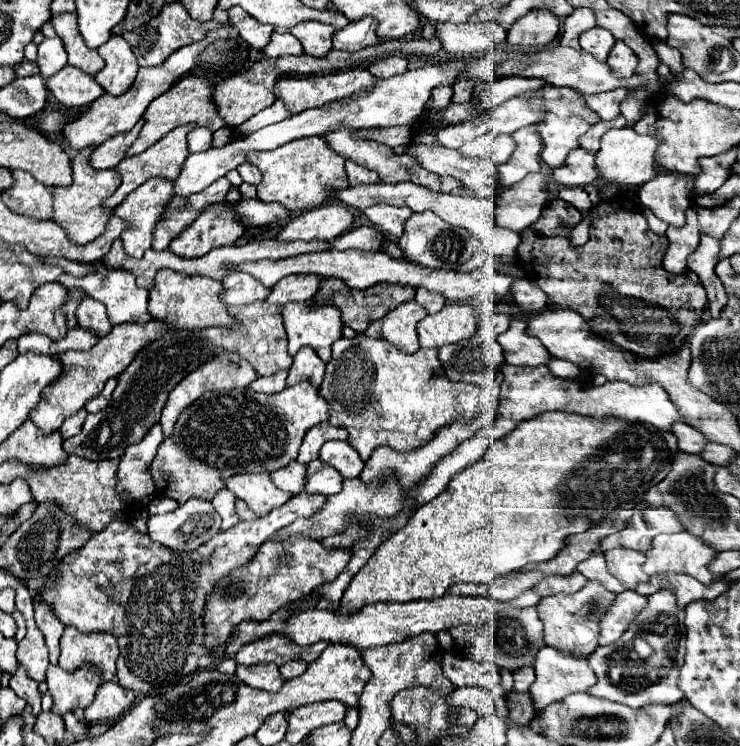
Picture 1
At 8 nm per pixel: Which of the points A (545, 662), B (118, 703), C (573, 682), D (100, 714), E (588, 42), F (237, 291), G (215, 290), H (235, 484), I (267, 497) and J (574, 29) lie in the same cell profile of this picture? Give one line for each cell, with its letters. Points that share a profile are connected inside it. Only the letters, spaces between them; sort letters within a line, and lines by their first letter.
A C
B D
E
F
G
H I
J

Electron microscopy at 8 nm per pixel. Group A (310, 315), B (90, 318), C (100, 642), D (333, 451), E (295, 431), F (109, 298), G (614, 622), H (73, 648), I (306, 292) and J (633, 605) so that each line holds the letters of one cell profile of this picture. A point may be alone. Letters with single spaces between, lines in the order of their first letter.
A
B
C H
D
E
F
G J
I

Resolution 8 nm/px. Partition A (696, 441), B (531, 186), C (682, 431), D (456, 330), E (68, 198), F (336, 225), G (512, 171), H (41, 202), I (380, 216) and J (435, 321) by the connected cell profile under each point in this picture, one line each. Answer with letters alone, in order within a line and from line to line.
A C
B
D J
E
F
G
H
I

